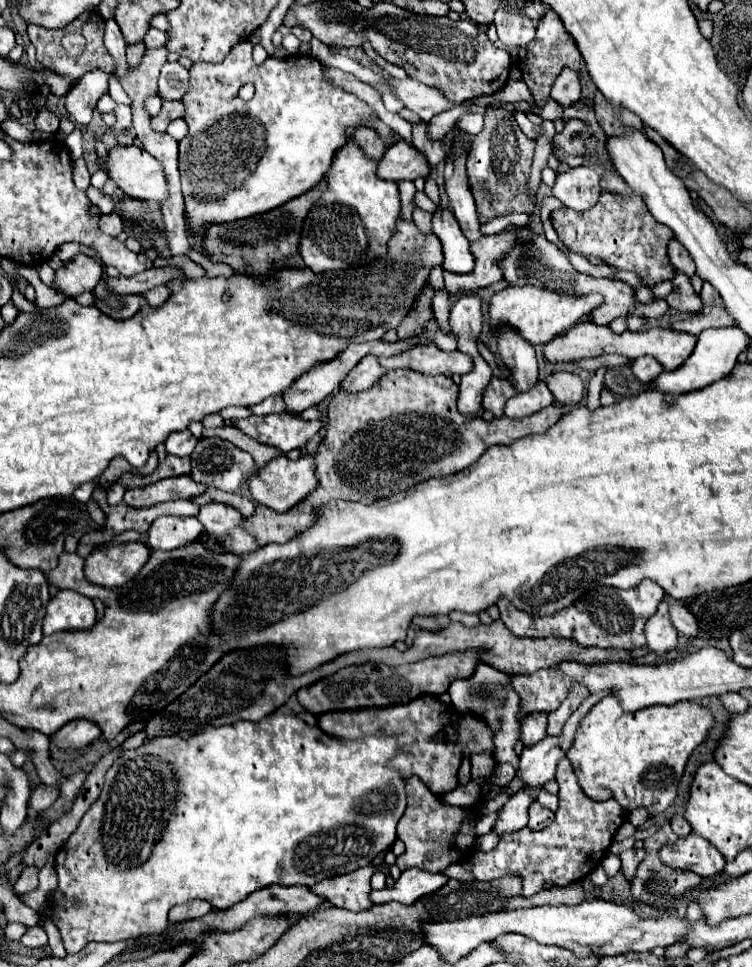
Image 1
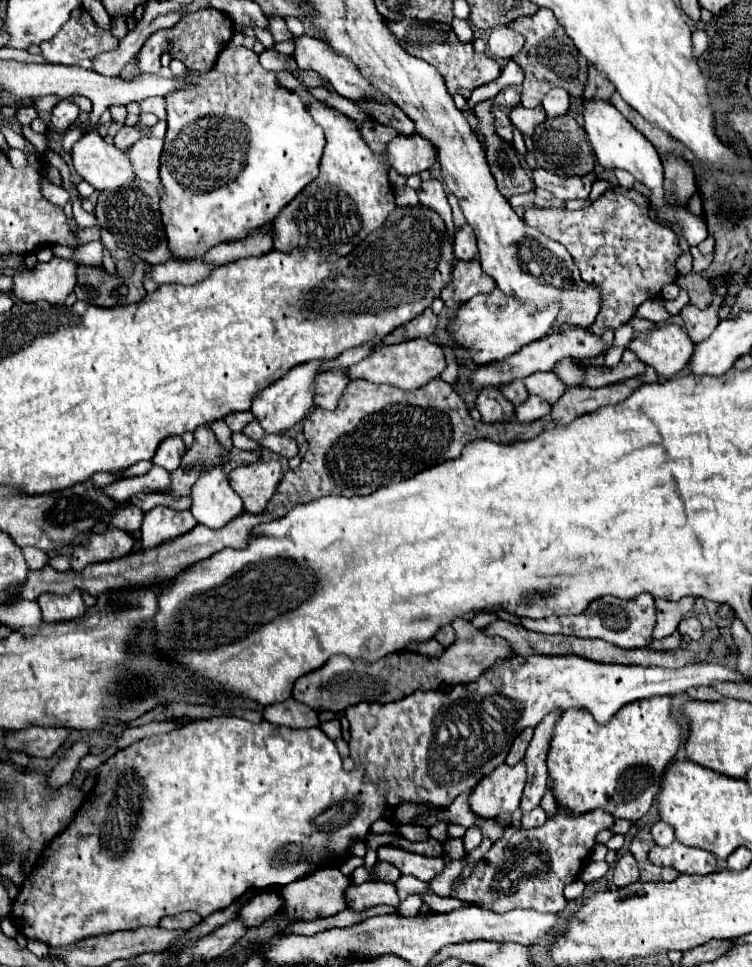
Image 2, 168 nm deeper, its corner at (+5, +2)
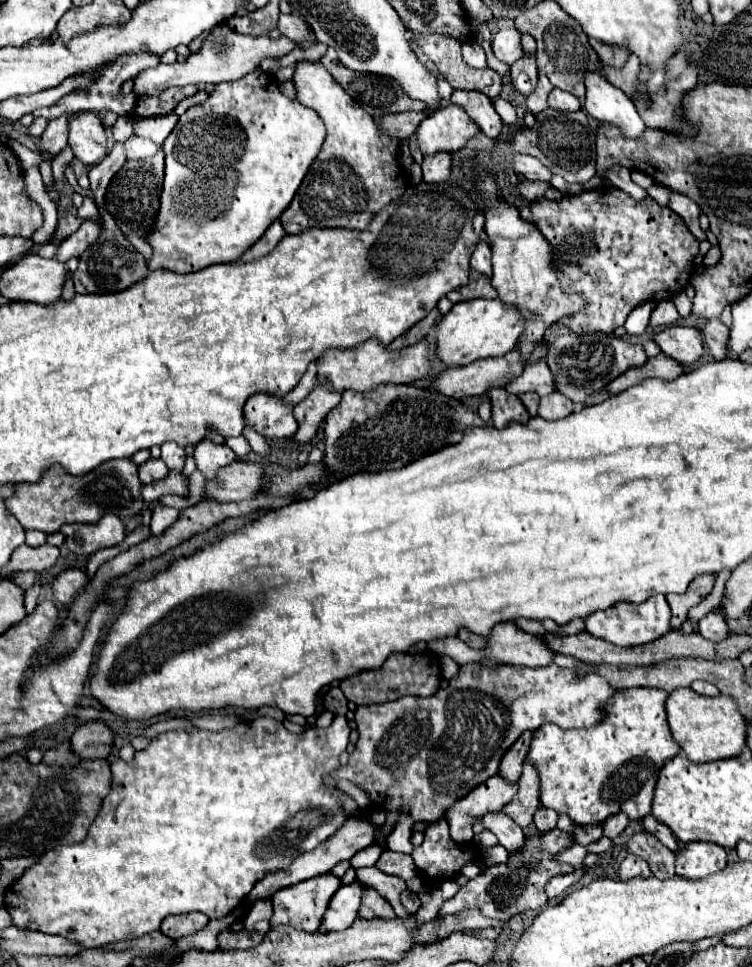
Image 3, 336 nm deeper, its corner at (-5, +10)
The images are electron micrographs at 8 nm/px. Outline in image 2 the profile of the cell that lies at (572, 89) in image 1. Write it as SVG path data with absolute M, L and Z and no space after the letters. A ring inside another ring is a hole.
M552 88L542 100L542 108L546 110L548 118L564 116L568 112L568 106L570 106L570 96L564 88Z

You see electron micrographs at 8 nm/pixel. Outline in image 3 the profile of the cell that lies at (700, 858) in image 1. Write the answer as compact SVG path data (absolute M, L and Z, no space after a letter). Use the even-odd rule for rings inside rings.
M690 842L684 852L676 854L676 876L688 880L706 878L726 866L726 852L718 844Z

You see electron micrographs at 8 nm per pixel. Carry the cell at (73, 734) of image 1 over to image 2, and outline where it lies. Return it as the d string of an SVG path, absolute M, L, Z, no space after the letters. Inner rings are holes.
M28 728L20 732L8 732L6 734L6 746L10 750L26 752L28 756L36 758L50 758L54 752L64 744L68 738L68 728Z

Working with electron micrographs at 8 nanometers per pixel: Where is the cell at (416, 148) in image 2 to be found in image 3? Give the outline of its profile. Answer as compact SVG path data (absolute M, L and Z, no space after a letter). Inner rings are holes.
M456 104L432 112L416 130L422 154L458 152L480 132L478 124Z

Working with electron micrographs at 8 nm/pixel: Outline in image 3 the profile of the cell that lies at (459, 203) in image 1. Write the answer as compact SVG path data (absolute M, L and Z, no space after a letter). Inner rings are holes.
M480 242L480 244L476 246L472 258L470 258L470 266L472 266L472 270L476 270L476 272L484 274L486 278L490 278L490 270L492 270L490 256L492 256L492 254L490 254L488 244L486 244L486 242Z

